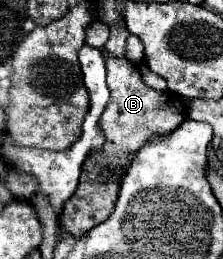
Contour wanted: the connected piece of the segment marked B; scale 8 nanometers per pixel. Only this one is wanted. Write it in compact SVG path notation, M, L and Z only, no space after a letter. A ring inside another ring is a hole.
M92 23L86 29L86 43L100 49L106 55L106 75L108 75L108 89L110 89L110 101L108 107L102 113L100 127L106 135L106 143L100 151L92 153L88 161L82 167L80 185L76 193L64 203L62 215L60 215L60 229L82 237L92 227L96 227L100 221L106 221L110 211L114 209L116 195L120 189L120 177L124 175L126 167L132 161L132 153L136 153L152 135L156 133L170 133L174 131L186 117L186 105L180 101L178 95L172 93L160 93L150 89L144 81L140 71L134 63L128 59L112 57L104 51L104 43L108 41L108 25L106 23Z

